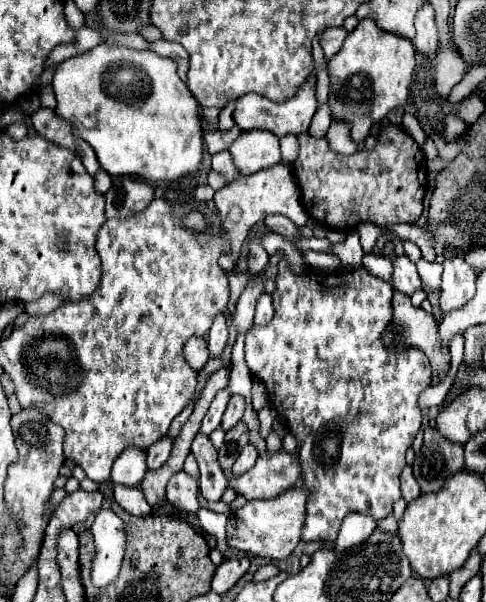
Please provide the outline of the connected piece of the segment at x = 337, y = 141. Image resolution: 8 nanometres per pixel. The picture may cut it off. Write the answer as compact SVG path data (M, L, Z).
M332 120L328 128L328 142L336 152L342 154L354 154L356 152L356 142L352 142L352 136L348 134L350 126L346 122L336 122Z

